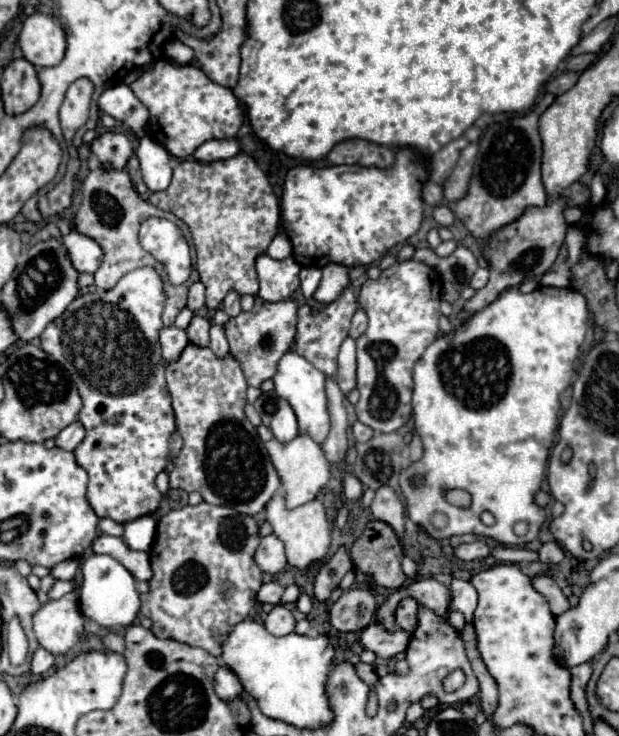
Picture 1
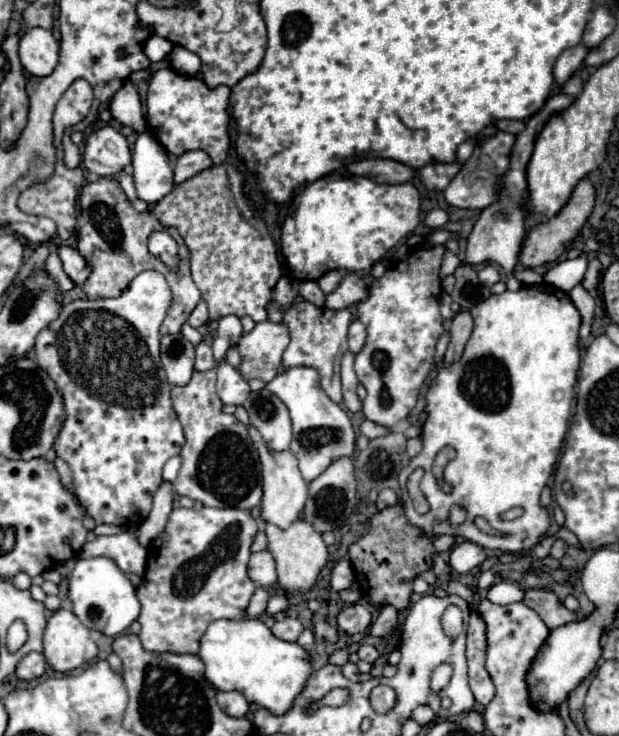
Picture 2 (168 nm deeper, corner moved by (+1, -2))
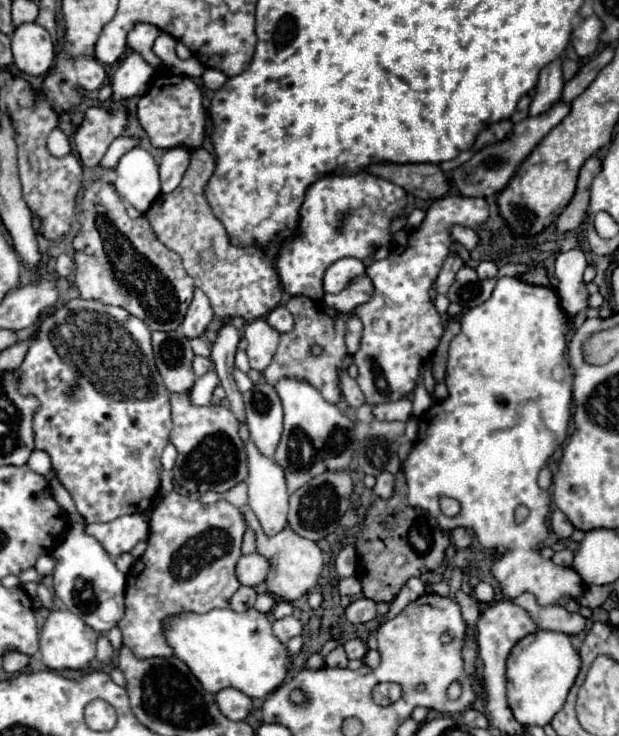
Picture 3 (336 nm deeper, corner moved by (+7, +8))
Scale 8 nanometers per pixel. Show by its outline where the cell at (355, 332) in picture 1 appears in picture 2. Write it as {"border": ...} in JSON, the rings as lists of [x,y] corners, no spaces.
{"border":[[[353,320],[349,326],[349,350],[357,354],[365,344],[365,326],[359,320]]]}

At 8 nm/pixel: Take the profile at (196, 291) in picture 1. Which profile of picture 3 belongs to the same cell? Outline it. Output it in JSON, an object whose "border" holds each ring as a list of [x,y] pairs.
{"border":[[[195,288],[195,298],[187,310],[187,316],[181,324],[181,330],[185,334],[185,338],[199,338],[205,334],[207,324],[213,318],[213,308],[209,304],[209,298],[205,296],[205,292],[201,292],[201,288]]]}

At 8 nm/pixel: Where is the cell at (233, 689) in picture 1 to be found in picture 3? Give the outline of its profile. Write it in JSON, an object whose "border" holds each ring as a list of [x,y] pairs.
{"border":[[[225,688],[217,694],[217,704],[229,720],[245,720],[251,710],[251,698],[235,688]]]}

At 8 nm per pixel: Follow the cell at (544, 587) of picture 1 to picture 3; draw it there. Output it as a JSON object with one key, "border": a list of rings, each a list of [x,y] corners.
{"border":[[[521,594],[513,598],[513,604],[525,608],[533,622],[543,630],[555,630],[563,634],[579,634],[585,630],[585,618],[581,614],[571,614],[563,606],[539,606],[531,594]]]}

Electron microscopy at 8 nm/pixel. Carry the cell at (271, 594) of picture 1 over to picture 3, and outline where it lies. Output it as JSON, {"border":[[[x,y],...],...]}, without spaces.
{"border":[[[241,586],[241,588],[231,596],[229,606],[231,606],[231,610],[235,610],[235,612],[245,612],[245,610],[253,608],[255,598],[257,598],[257,592],[255,592],[253,588]]]}

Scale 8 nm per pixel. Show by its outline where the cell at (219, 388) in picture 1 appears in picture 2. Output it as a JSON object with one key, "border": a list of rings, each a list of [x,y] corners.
{"border":[[[215,370],[197,372],[187,386],[171,388],[173,408],[185,430],[185,446],[181,450],[183,466],[173,482],[179,496],[189,496],[203,506],[251,510],[263,498],[263,474],[259,454],[251,442],[247,428],[233,416],[223,412],[223,402],[215,394]]]}

